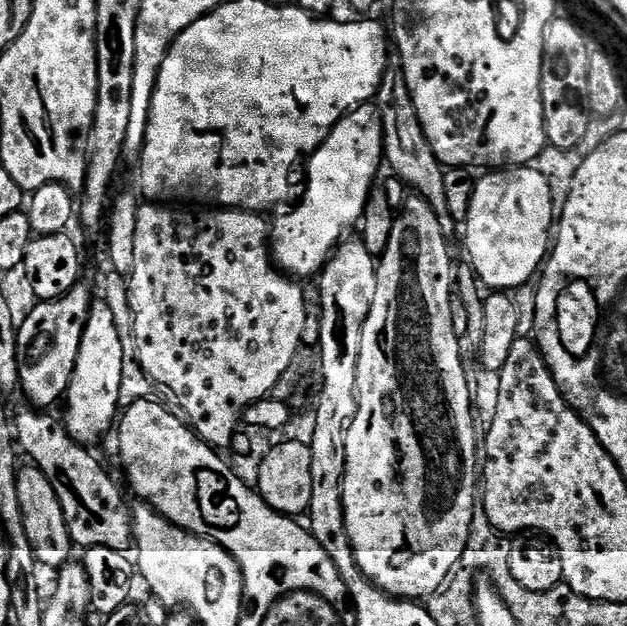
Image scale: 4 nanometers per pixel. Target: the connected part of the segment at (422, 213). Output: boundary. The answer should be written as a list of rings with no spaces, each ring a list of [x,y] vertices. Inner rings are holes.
[[[417,194],[411,195],[409,201],[402,206],[401,210],[396,213],[394,228],[391,230],[390,242],[384,253],[379,257],[377,264],[378,286],[376,287],[375,300],[371,305],[370,313],[367,314],[367,320],[363,323],[362,341],[359,347],[359,358],[357,359],[357,386],[355,389],[355,405],[357,404],[357,413],[354,414],[353,420],[348,421],[345,430],[345,476],[341,479],[341,502],[343,504],[343,514],[345,515],[345,529],[347,530],[347,538],[349,545],[353,547],[353,554],[357,569],[361,571],[366,578],[375,585],[376,588],[383,589],[389,596],[396,596],[403,600],[411,600],[414,602],[424,601],[434,593],[440,591],[445,586],[446,580],[454,575],[453,567],[457,563],[461,564],[468,546],[468,538],[471,534],[471,520],[473,507],[479,503],[479,432],[477,436],[477,428],[473,425],[473,400],[469,397],[469,380],[465,377],[466,361],[460,356],[459,328],[453,325],[453,306],[455,310],[455,260],[449,257],[450,241],[443,236],[442,227],[439,226],[439,218],[436,217],[435,210],[431,208],[425,199]]]

